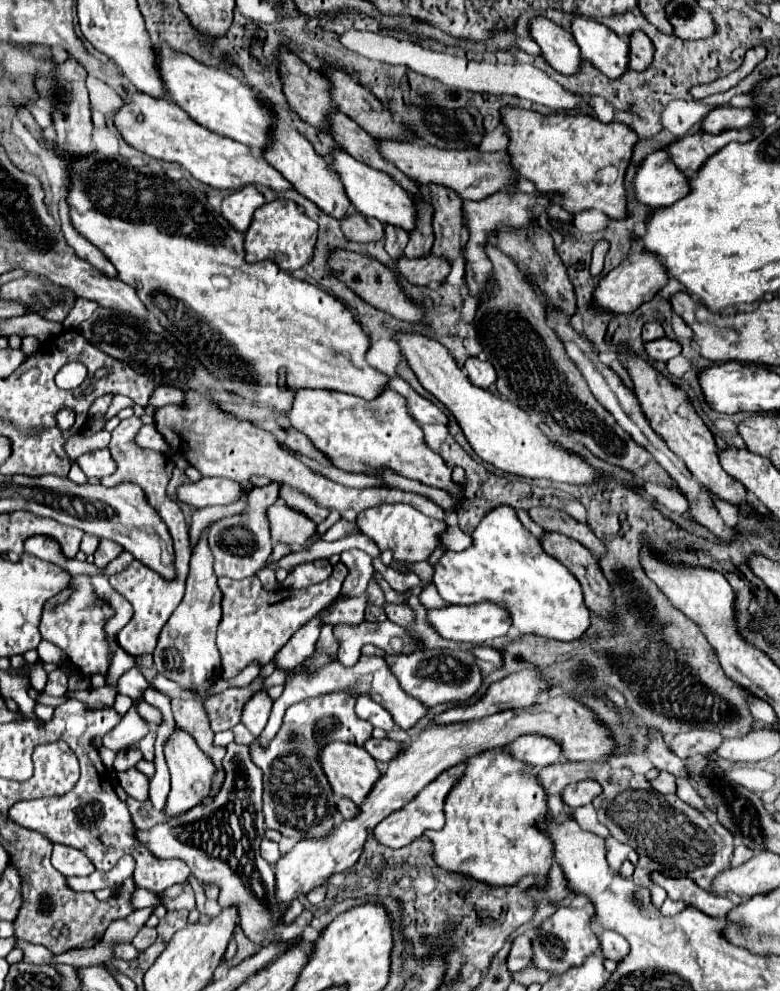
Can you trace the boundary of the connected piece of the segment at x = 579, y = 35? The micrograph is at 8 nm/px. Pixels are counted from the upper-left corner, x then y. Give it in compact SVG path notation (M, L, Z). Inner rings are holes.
M575 16L571 34L581 50L581 56L609 78L619 78L627 70L629 46L613 30L593 18Z

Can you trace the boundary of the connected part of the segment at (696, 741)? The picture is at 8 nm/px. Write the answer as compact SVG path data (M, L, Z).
M691 730L685 734L677 734L669 748L673 750L673 754L677 754L679 758L689 758L695 754L709 754L713 752L719 744L723 742L723 738L717 732L707 732L707 730Z

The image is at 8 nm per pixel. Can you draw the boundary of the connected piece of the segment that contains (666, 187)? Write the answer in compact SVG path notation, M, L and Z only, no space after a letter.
M665 150L653 152L643 160L633 186L637 200L651 208L675 204L689 194L689 178L669 160Z

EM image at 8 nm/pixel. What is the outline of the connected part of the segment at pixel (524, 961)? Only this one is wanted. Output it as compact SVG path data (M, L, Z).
M519 936L513 942L507 966L511 972L521 972L521 970L533 966L533 950L531 950L531 940L527 936Z

